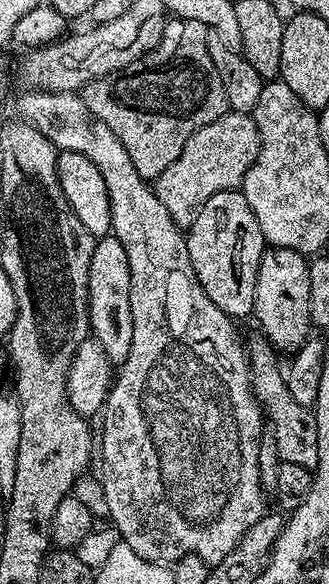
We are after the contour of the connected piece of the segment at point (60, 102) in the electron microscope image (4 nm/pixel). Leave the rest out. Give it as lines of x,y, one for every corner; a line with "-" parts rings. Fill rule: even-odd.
49,90
24,92
24,95
16,102
16,110
20,113
17,115
23,121
31,122
38,128
38,132
42,132
42,136
49,138
56,146
57,151
78,152
89,158
98,168
98,172
102,172
102,180
106,180
106,188
110,196
111,233
126,248
126,260
130,264
130,316
134,320
134,340
130,340
130,352
119,367
112,389
108,392
108,400
104,403
102,411
104,431
101,434
99,431
98,434
98,462
100,458
100,470
104,473
104,506
108,509
109,516
112,517
109,518
111,525
115,526
122,541
130,548
134,548
134,552
138,552
138,556
142,556
142,560
175,564
182,556
197,554
199,558
209,564
220,562
226,556
230,556
230,552
234,552
238,540
242,540
244,533
250,528
254,528
254,524
258,524
258,520
266,512
266,506
264,506
266,492
262,488
258,476
262,411
259,402
256,401
256,395
252,393
252,378
248,375
248,352
242,338
240,342
239,336
236,335
237,323
229,318
226,312
222,312
222,308
218,308
218,304
214,304
214,300
210,300
210,296
206,296
206,292
190,264
190,252
185,231
170,216
166,204
162,204
162,200
158,200
155,189
140,175
138,168
134,168
134,164
130,160
130,152
126,152
126,148
122,148
118,136
114,136
114,132
110,132
110,128
106,128
106,124
102,124
102,120
98,120
98,116
94,116
90,112
90,108
79,93
52,94

